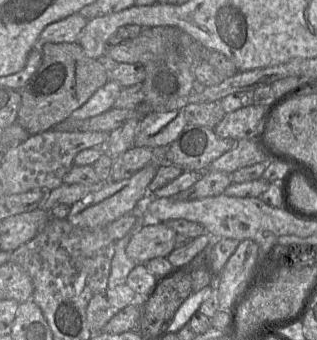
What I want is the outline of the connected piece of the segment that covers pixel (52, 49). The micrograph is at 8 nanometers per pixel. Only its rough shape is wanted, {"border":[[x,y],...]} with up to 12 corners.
{"border":[[78,42],[42,44],[16,123],[69,118],[108,81]]}

